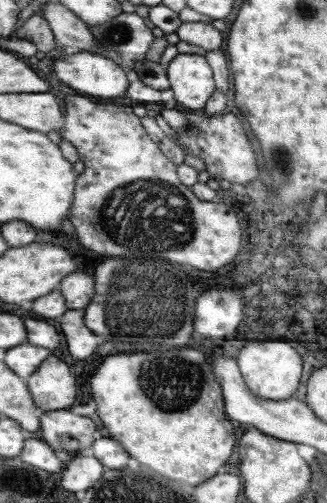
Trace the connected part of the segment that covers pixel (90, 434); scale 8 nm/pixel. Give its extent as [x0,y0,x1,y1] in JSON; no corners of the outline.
[39,411,105,451]

